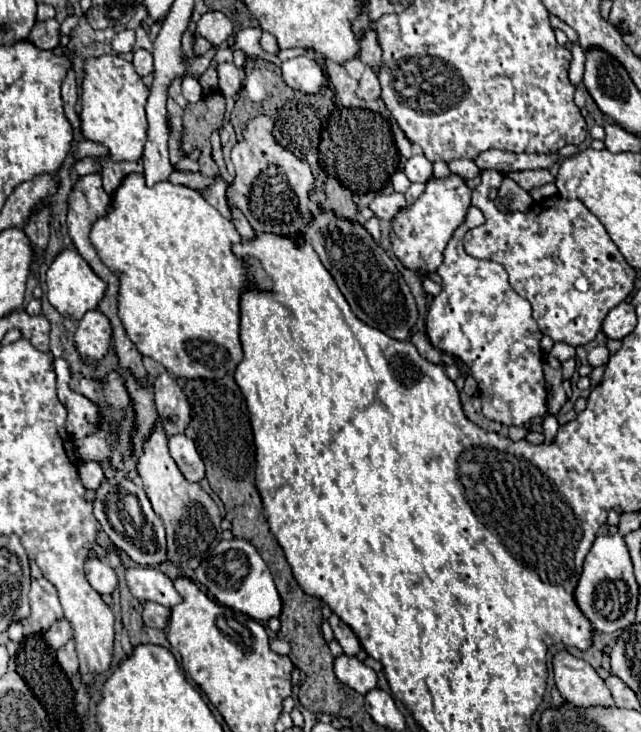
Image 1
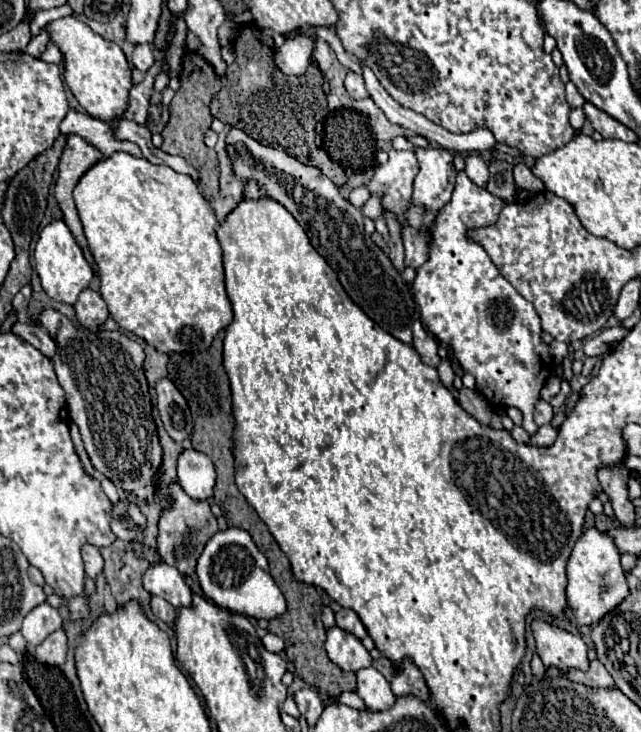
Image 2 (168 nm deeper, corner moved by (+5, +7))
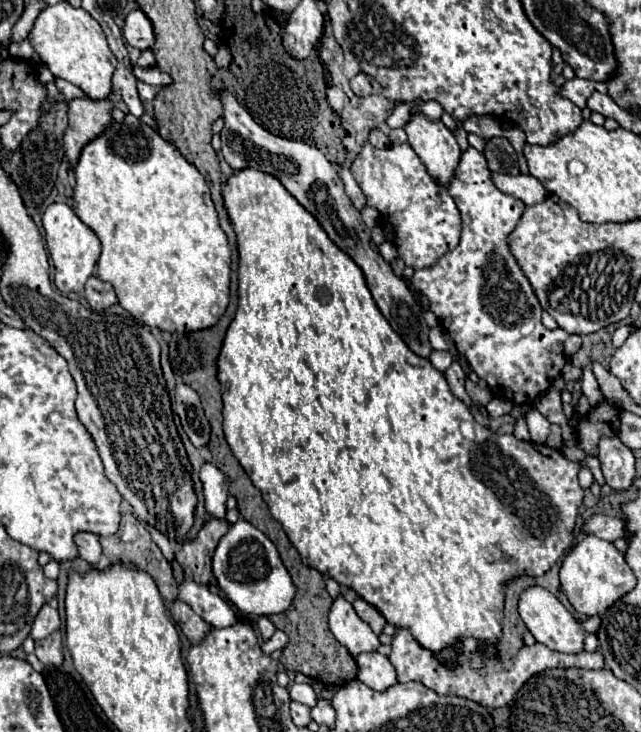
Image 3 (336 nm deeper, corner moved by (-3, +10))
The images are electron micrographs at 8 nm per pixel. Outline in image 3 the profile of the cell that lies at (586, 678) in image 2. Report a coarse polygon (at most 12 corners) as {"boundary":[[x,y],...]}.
{"boundary":[[396,630],[398,682],[488,708],[506,706],[546,668],[604,668],[600,652],[456,642],[454,664]]}

